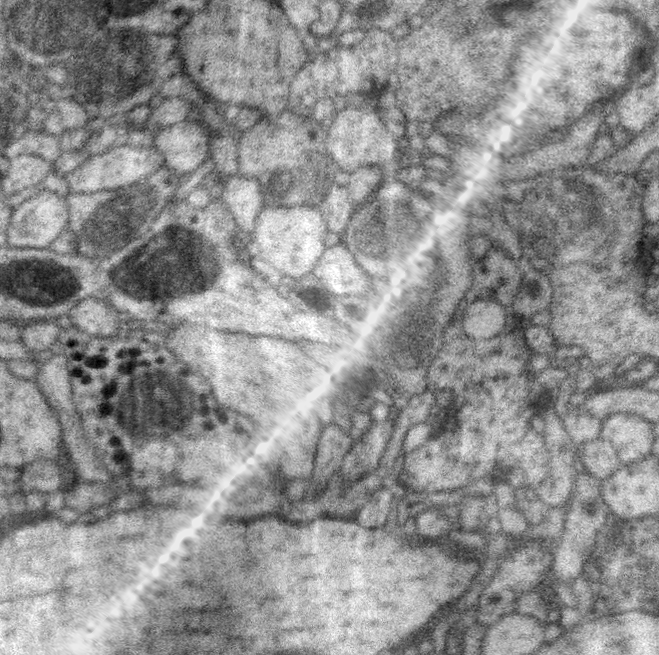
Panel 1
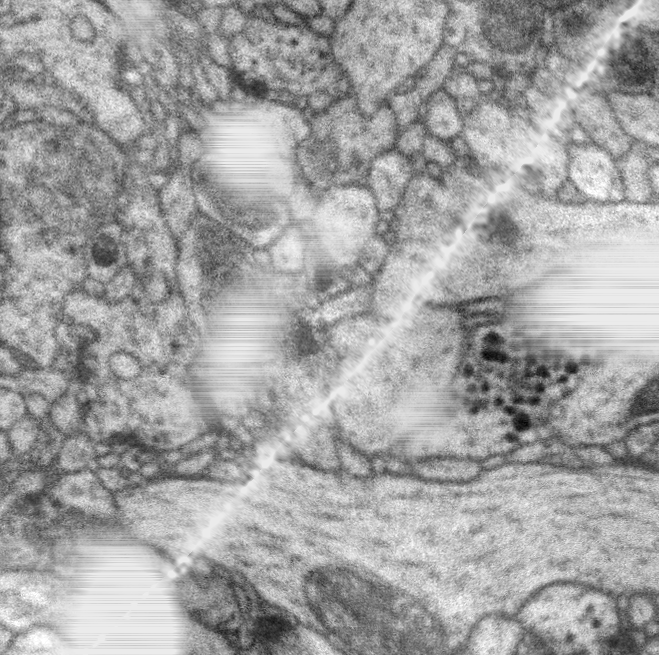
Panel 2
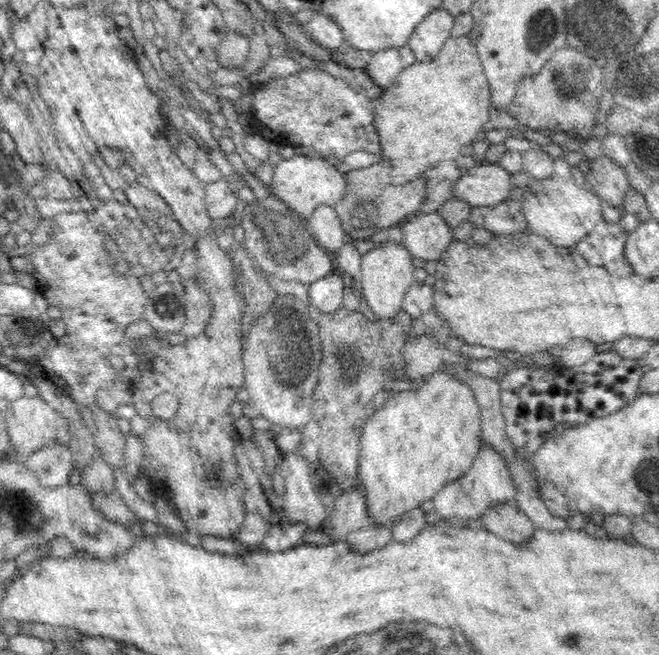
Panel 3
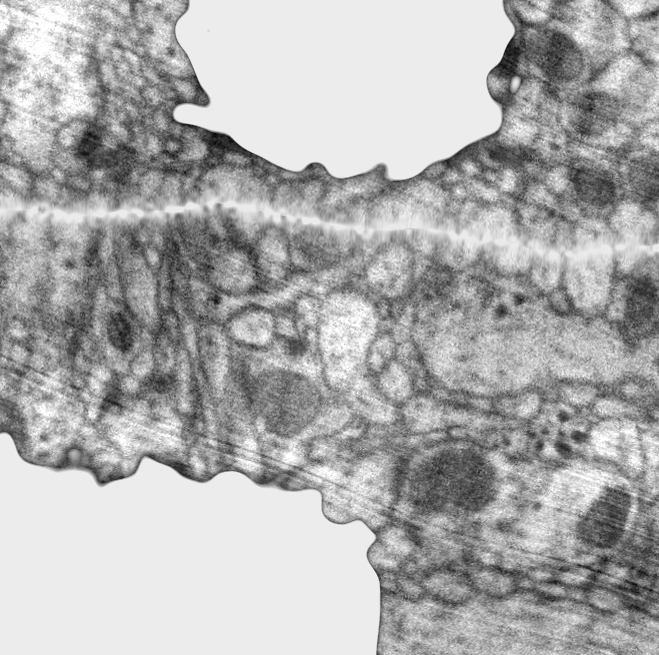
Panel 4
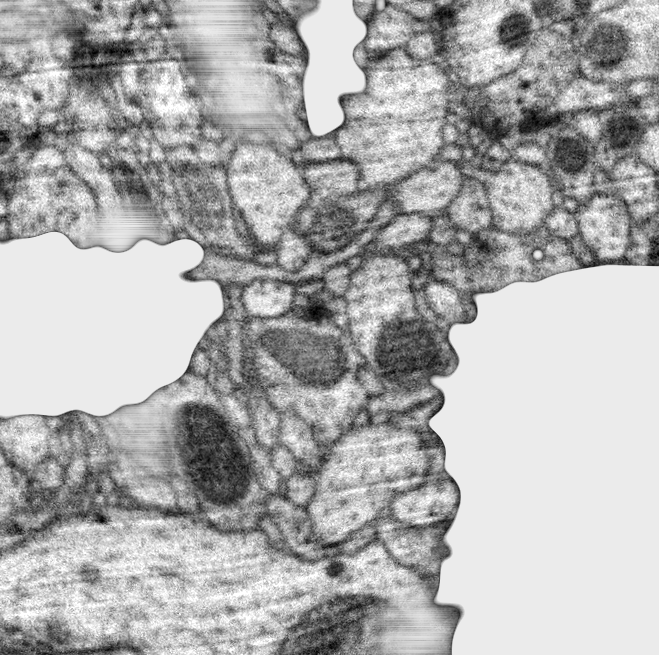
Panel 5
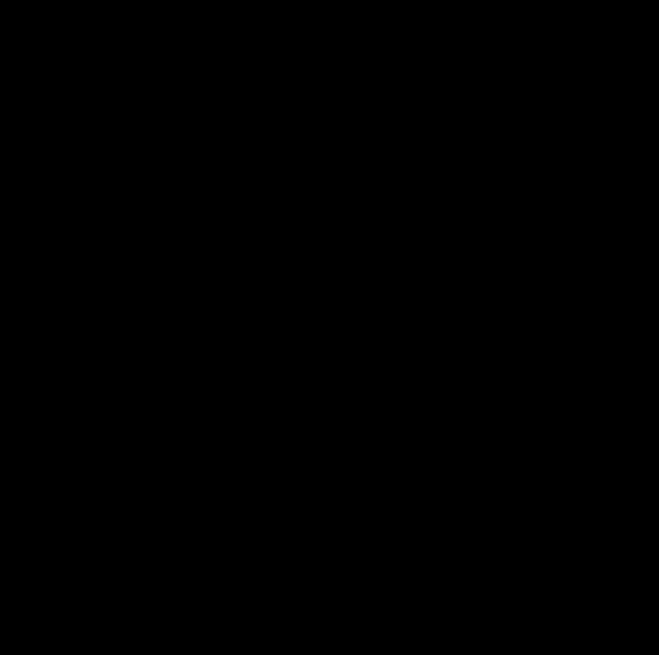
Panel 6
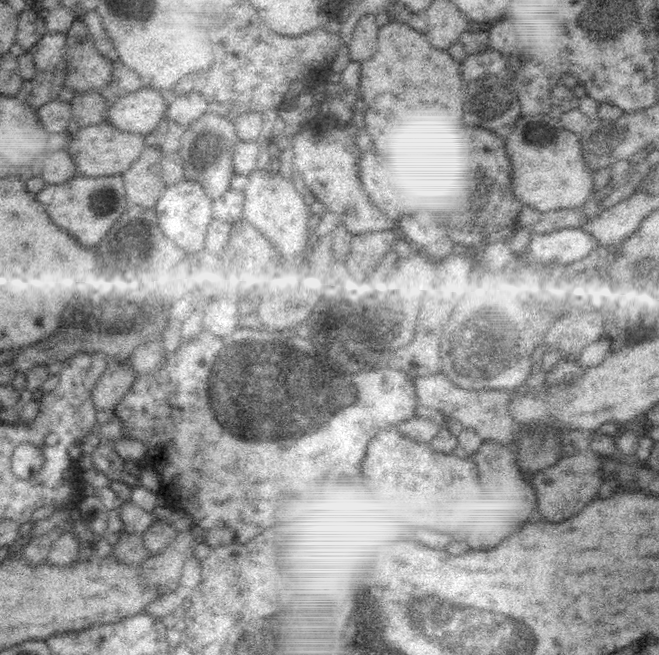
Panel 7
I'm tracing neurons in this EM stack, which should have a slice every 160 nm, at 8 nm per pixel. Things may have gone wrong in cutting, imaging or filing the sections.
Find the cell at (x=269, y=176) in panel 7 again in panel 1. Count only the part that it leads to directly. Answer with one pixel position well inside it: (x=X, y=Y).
(x=113, y=169)

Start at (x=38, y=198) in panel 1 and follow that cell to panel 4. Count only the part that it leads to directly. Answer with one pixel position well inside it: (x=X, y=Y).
(x=589, y=274)

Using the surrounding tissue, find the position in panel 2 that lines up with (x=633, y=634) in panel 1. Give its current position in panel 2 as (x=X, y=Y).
(x=14, y=576)

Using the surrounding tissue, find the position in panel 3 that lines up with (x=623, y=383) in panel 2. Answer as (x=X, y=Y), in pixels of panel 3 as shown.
(x=653, y=423)

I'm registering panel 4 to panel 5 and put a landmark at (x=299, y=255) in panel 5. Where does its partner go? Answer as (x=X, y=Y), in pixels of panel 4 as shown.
(x=269, y=283)

